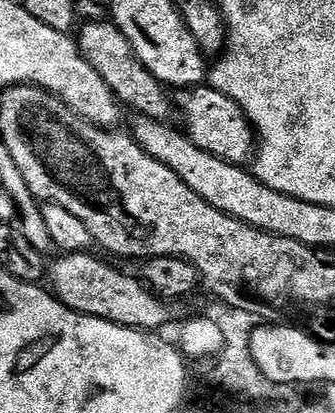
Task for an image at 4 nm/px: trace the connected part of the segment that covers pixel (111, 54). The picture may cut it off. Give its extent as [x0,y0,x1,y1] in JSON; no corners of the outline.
[77,21,173,122]

